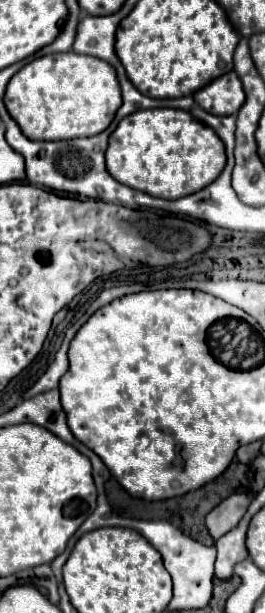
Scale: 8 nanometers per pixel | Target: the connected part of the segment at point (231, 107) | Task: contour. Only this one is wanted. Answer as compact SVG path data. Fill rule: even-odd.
M234 71L194 93L194 101L212 115L234 115L244 105L244 99L242 83Z

